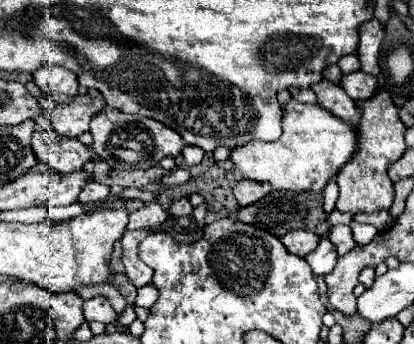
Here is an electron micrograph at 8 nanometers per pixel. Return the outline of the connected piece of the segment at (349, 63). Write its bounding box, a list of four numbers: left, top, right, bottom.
[338,54,360,74]

